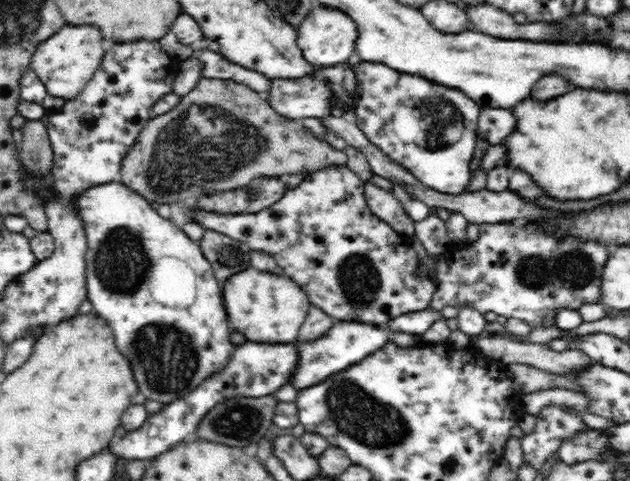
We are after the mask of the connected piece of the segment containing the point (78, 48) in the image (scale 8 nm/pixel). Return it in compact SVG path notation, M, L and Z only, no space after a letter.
M64 26L52 38L42 42L32 56L31 68L46 87L47 95L73 99L80 94L94 73L100 68L104 56L102 34L94 26Z

